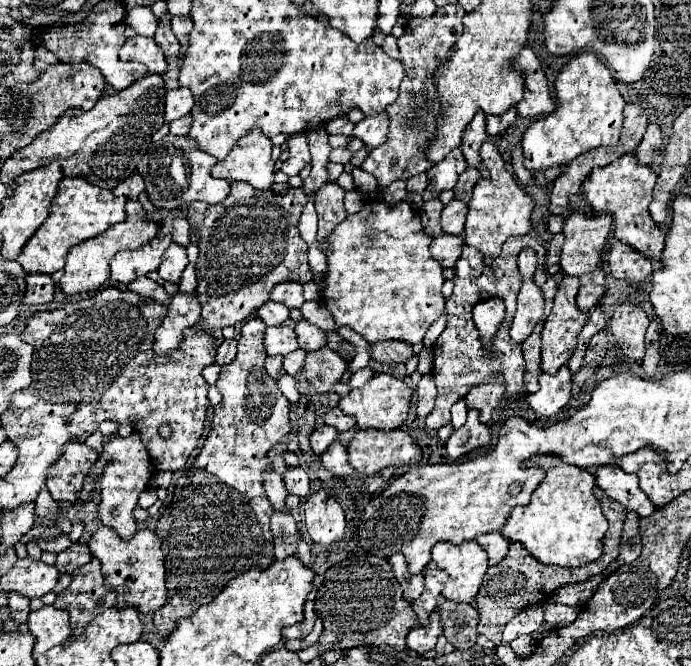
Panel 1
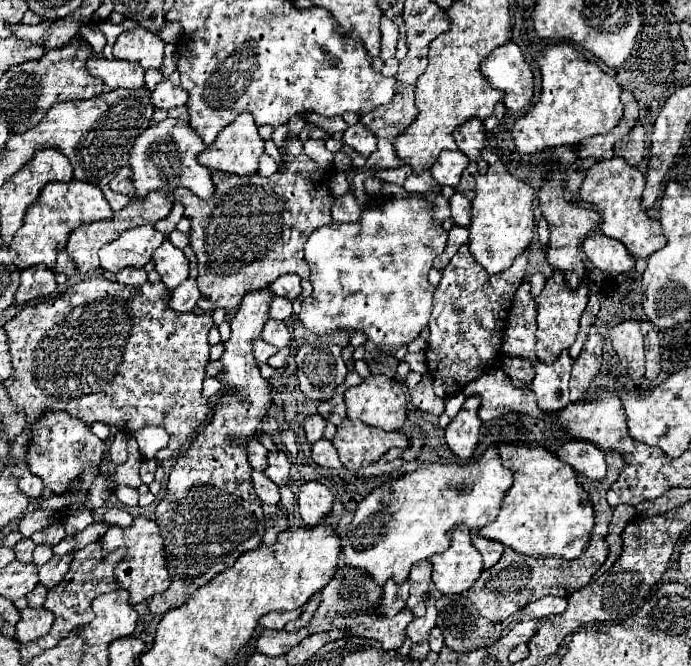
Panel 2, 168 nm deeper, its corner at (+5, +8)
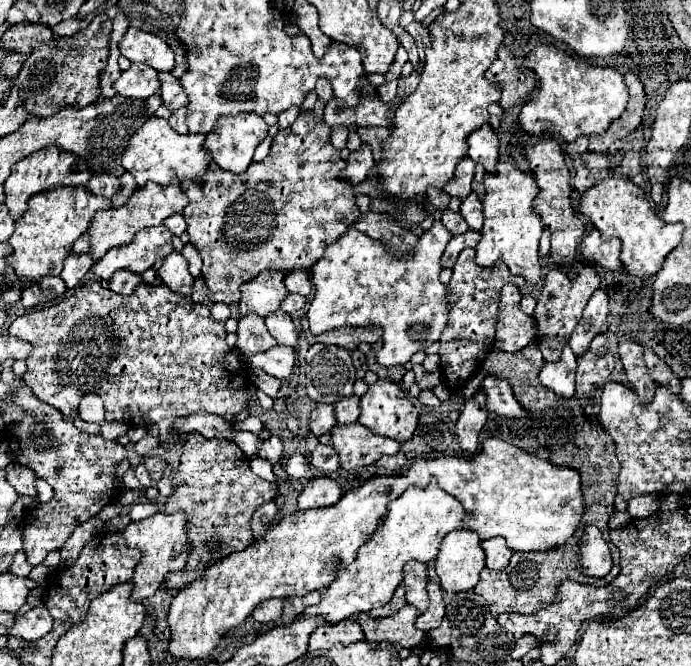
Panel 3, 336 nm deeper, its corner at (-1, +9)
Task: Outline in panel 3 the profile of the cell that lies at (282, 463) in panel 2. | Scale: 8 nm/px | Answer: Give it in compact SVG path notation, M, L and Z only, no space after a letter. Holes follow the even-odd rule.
M270 436L268 440L264 440L262 448L258 450L258 456L272 462L272 464L278 464L282 462L282 456L284 456L284 444L278 436Z

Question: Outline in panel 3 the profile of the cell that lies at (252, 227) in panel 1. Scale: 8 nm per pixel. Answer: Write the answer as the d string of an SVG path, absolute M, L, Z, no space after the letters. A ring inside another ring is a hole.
M312 112L300 114L292 126L280 130L274 136L270 154L262 162L252 162L244 174L220 170L214 162L208 168L202 178L182 180L182 190L190 200L182 214L188 224L190 242L202 256L202 276L212 302L238 302L240 286L264 270L310 270L322 258L328 242L334 242L354 226L360 216L352 184L340 178L344 160L330 144L330 128L316 120Z

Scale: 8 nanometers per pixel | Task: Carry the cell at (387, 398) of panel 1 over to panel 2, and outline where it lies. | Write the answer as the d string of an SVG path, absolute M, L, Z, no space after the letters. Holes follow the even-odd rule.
M370 375L362 381L362 385L350 387L344 393L344 399L346 399L348 419L358 419L366 425L380 427L384 431L400 431L400 427L406 421L408 407L406 407L406 397L404 397L402 383L398 379L390 379L386 375Z

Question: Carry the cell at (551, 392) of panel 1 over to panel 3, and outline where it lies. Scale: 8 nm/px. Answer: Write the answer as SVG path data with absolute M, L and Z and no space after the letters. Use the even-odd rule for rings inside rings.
M564 346L564 352L558 362L546 362L540 370L540 382L544 388L560 394L564 398L574 396L574 374L576 374L576 356L570 346Z

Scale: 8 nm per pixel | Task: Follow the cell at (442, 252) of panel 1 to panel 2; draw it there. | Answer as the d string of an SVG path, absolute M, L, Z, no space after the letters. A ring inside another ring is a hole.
M454 225L454 227L450 229L450 233L448 233L446 249L444 249L444 253L438 257L438 263L434 263L434 267L442 271L442 269L448 265L448 261L452 259L452 255L456 255L458 247L464 245L464 243L468 243L468 229L466 229L466 227L460 227L460 225Z

